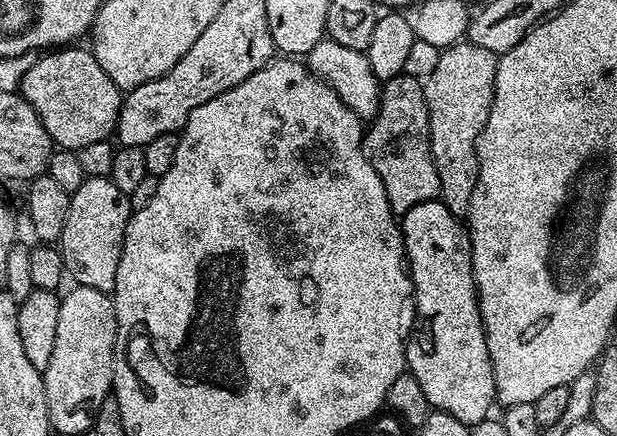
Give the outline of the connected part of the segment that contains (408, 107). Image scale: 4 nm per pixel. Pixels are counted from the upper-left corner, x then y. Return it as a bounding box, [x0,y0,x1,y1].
[362,73,439,217]

